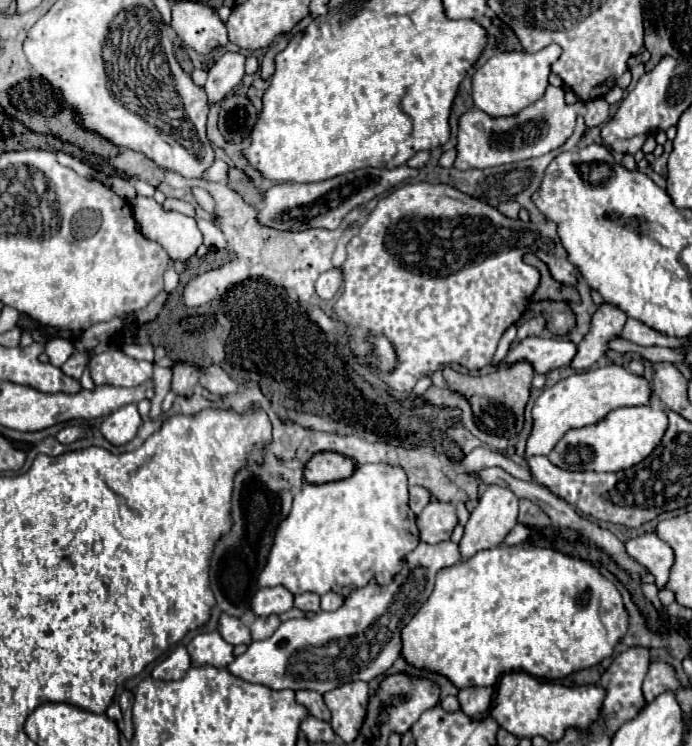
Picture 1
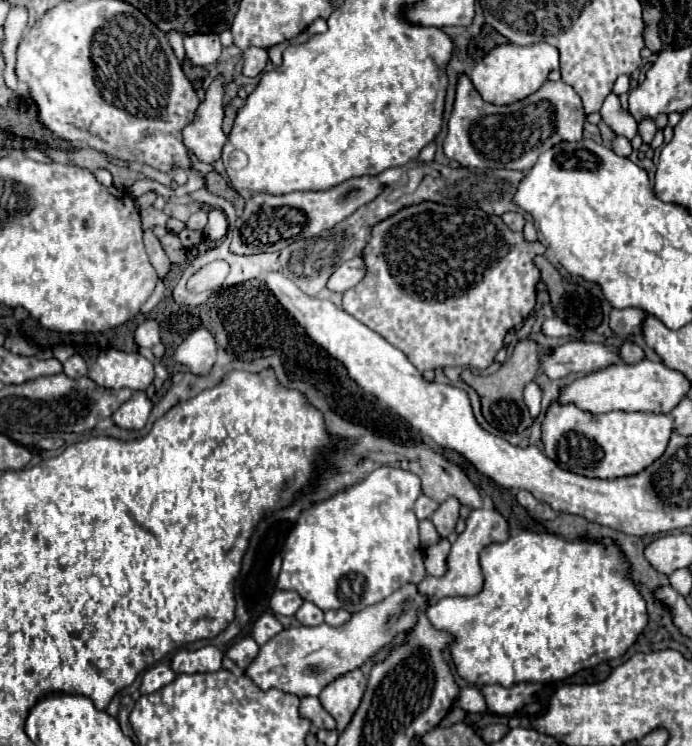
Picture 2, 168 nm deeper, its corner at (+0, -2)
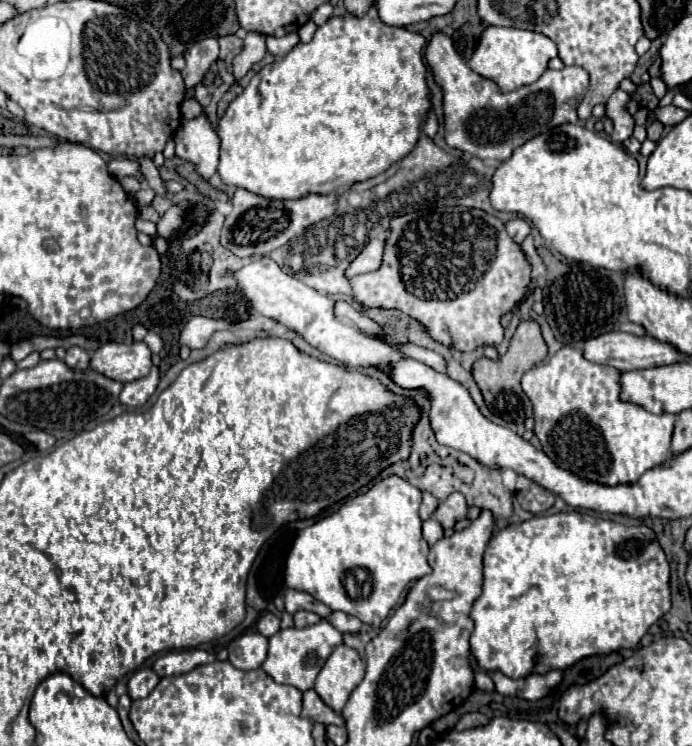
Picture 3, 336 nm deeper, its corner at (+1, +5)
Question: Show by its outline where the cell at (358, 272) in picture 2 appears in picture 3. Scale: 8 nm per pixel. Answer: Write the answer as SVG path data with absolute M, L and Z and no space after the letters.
M384 237L382 239L372 239L368 241L368 245L362 249L362 253L350 263L350 267L346 269L346 277L354 277L360 273L370 273L376 271L380 267L382 261L382 249L384 249Z

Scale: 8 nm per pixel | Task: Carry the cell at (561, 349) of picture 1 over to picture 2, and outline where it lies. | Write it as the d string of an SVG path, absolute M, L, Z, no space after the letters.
M569 342L541 356L541 368L549 378L563 378L571 372L591 374L617 362L621 362L617 346L593 342Z

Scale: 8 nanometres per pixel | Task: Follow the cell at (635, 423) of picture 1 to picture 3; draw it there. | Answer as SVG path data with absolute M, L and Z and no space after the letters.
M563 345L558 353L552 355L548 363L540 363L532 367L522 377L522 389L530 397L534 405L534 419L536 427L534 433L540 439L544 453L562 469L572 471L578 477L598 481L604 485L618 485L618 483L634 483L640 475L670 457L670 439L676 415L654 415L646 409L622 403L618 399L618 375L620 371L608 365L596 365L582 357L580 349L572 349L570 345Z

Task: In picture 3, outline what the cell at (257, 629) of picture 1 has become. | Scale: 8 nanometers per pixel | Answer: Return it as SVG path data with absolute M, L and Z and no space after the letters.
M266 611L266 613L262 613L262 617L258 619L256 629L258 629L264 637L272 637L274 633L280 631L280 619L278 619L274 613Z

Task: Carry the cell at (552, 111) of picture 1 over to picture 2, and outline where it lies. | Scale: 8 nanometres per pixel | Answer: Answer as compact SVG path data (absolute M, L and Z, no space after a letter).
M459 74L457 96L447 124L447 138L443 142L445 156L461 162L465 168L513 168L527 172L537 162L539 154L559 142L577 142L583 136L583 104L577 92L559 82L545 82L535 94L513 104L495 106L481 100L467 74Z

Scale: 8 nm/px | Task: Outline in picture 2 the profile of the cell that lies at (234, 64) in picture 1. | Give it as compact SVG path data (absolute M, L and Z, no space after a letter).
M217 78L205 96L205 102L195 112L193 122L183 130L183 144L199 162L213 164L221 158L221 148L227 136L221 130L223 122L223 80Z

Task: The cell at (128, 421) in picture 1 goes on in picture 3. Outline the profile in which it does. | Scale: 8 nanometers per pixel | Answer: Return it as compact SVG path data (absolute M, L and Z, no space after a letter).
M152 367L152 371L146 377L126 383L122 393L120 393L120 403L126 407L142 407L156 391L158 379L160 379L158 367Z

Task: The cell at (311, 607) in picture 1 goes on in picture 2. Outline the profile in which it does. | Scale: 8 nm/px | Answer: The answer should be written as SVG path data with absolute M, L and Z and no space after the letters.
M305 602L305 604L297 610L295 618L297 618L303 626L317 626L317 624L323 622L323 610L317 608L317 606L311 604L311 602Z

